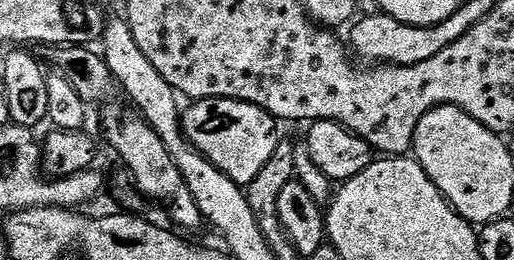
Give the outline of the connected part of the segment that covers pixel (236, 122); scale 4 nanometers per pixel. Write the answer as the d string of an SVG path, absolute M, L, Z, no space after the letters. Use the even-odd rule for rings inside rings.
M200 99L189 106L180 115L182 132L188 141L204 153L220 173L232 177L238 187L249 187L252 181L256 181L260 169L268 165L272 153L276 153L276 145L280 141L279 120L256 105L235 99Z

